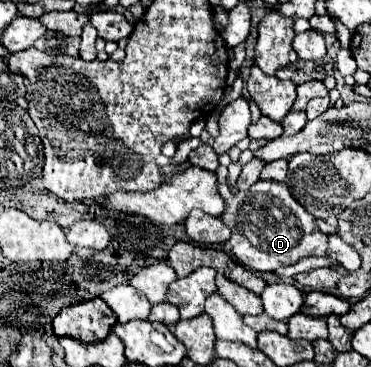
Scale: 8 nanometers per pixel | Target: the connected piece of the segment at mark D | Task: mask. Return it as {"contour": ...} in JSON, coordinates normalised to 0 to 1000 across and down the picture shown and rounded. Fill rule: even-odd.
{"contour":[[[690,493],[668,520],[647,520],[625,531],[609,504],[588,504],[588,520],[598,520],[598,537],[609,537],[609,580],[598,586],[598,602],[620,619],[625,646],[625,689],[636,706],[685,744],[722,744],[744,738],[749,728],[787,722],[814,700],[873,700],[879,695],[879,635],[863,635],[846,613],[846,591],[782,531],[776,504],[755,493]]]}

